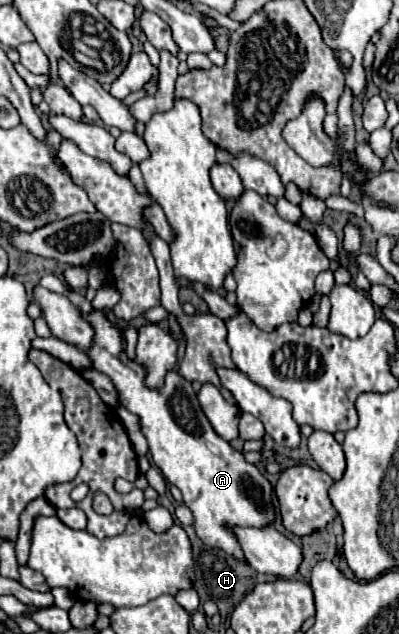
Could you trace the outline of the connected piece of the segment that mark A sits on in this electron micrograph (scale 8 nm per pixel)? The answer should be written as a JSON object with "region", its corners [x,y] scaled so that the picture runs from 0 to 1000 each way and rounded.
{"region":[[[226,491],[226,494],[206,494],[211,503],[221,503],[221,509],[236,519],[236,535],[231,535],[231,547],[221,554],[211,554],[236,582],[271,591],[296,617],[296,629],[301,639],[311,639],[326,651],[346,655],[351,661],[351,680],[361,683],[381,724],[386,730],[401,737],[401,743],[411,746],[416,759],[426,765],[441,765],[456,774],[456,787],[461,793],[476,800],[481,812],[486,812],[486,834],[491,844],[531,863],[546,863],[596,882],[612,885],[607,866],[591,853],[591,847],[581,841],[571,841],[561,834],[561,828],[602,828],[602,831],[662,831],[677,828],[687,819],[687,797],[682,797],[682,765],[672,762],[672,756],[662,756],[662,749],[647,743],[642,733],[622,730],[612,724],[612,718],[591,708],[576,705],[571,696],[561,696],[556,689],[546,689],[531,677],[531,670],[521,667],[516,655],[501,645],[501,636],[491,629],[491,620],[481,614],[481,604],[471,598],[461,598],[441,582],[421,585],[421,591],[411,595],[411,607],[401,614],[376,614],[366,610],[366,591],[371,582],[351,573],[341,573],[336,566],[326,566],[311,554],[311,535],[306,535],[306,522],[266,500],[261,491]]]}

